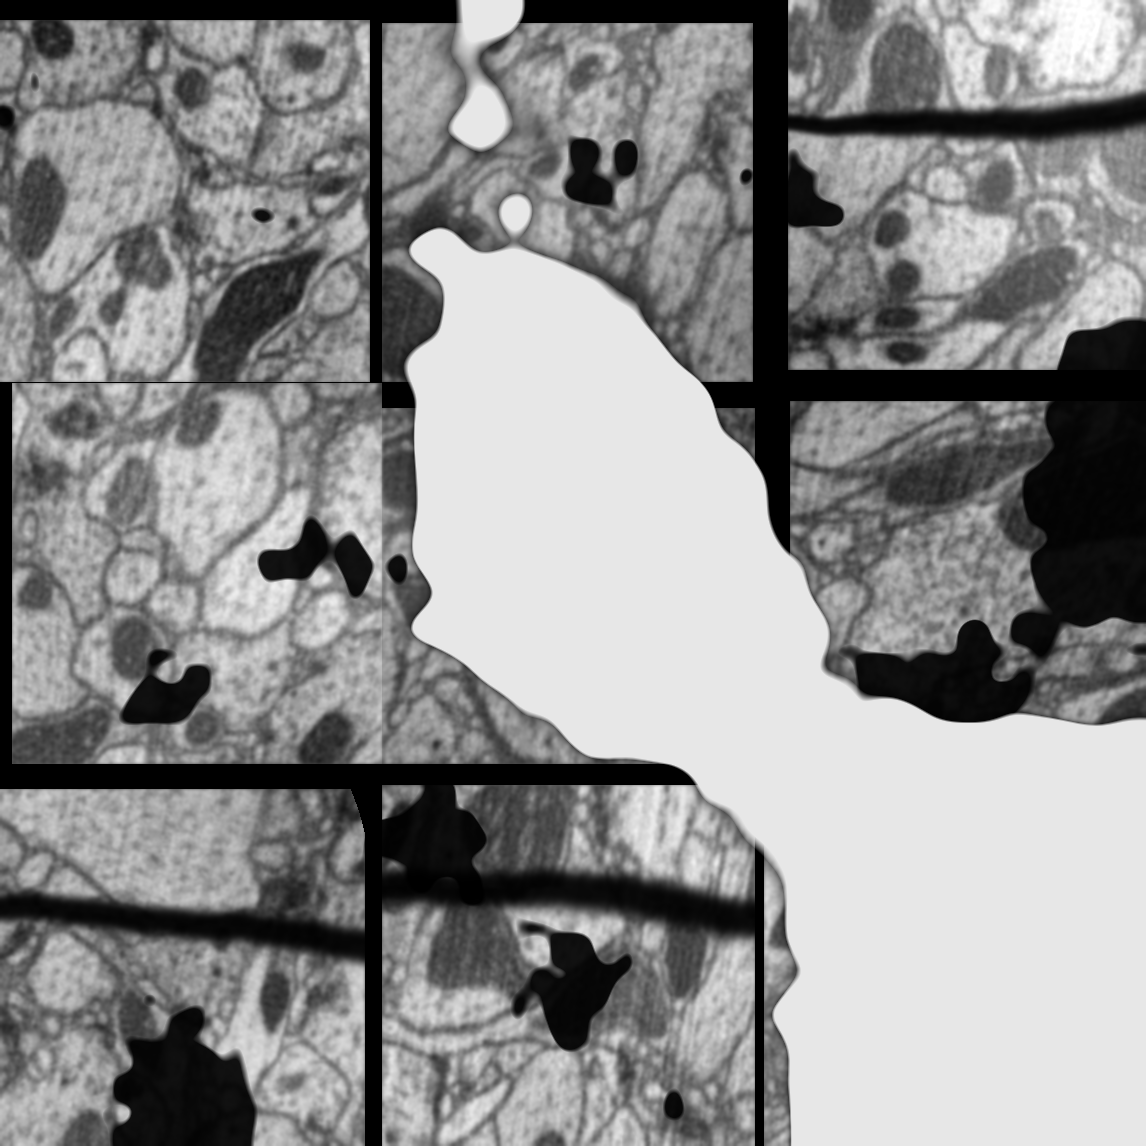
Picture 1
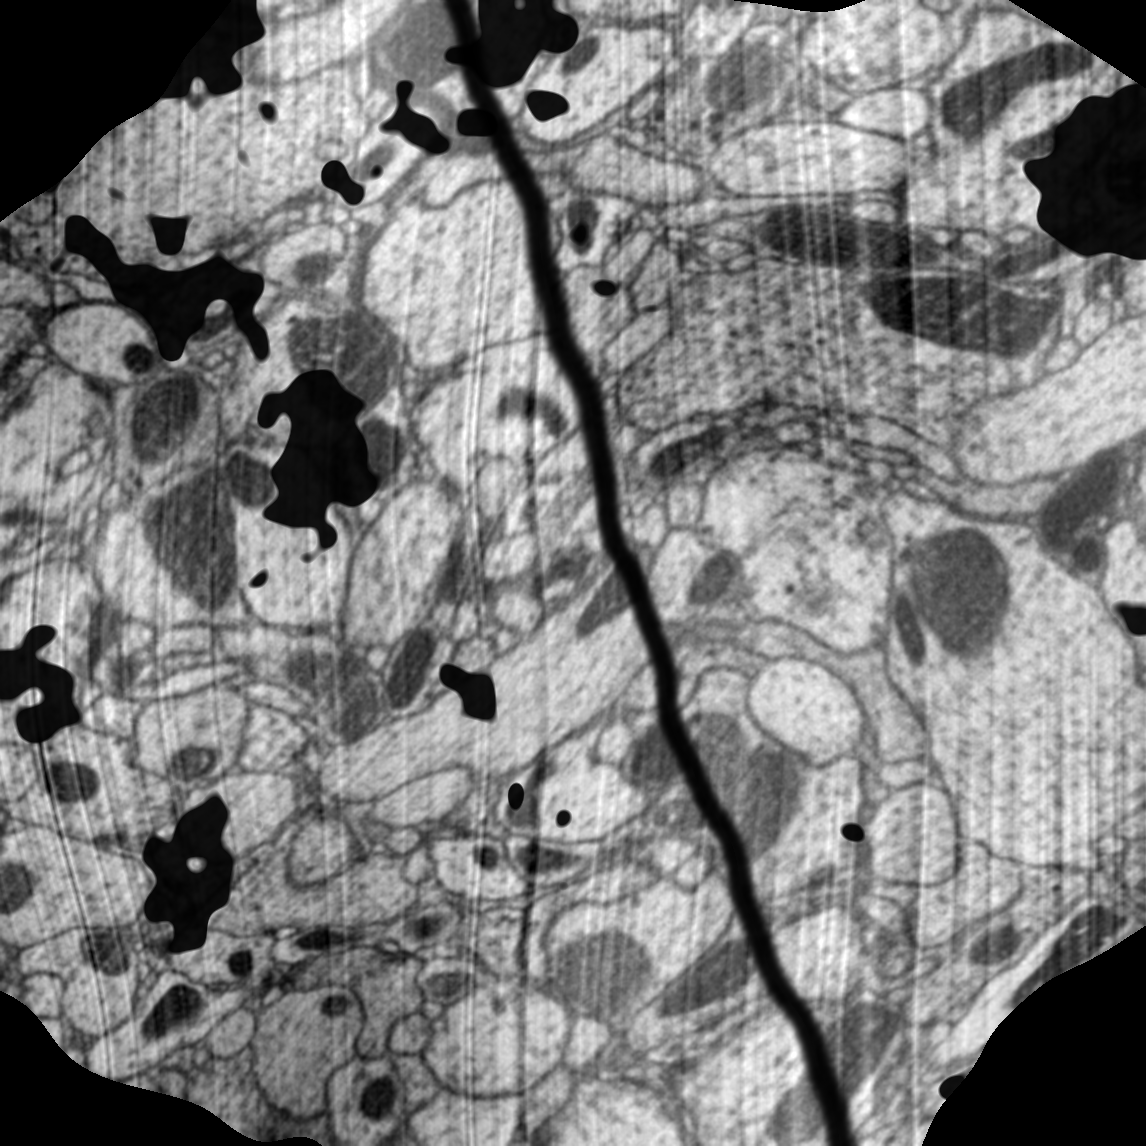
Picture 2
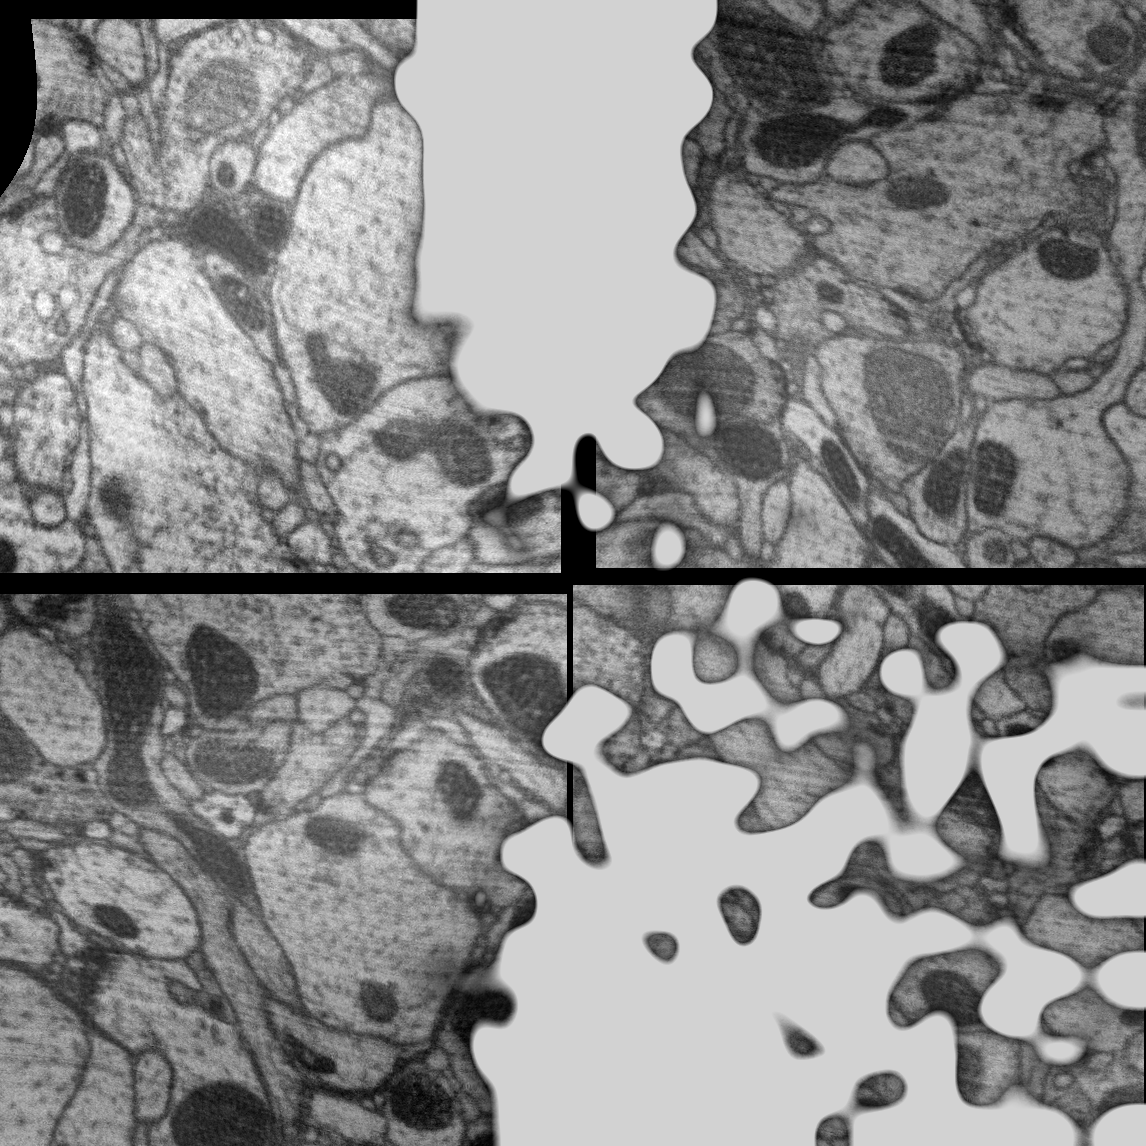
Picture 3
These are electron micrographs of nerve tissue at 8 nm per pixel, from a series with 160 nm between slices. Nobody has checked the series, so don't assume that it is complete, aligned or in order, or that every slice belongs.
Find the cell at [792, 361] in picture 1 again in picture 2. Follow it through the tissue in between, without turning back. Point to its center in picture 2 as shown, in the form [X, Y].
[418, 868]

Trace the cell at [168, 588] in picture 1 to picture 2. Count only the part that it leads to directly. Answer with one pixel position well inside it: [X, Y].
[419, 1084]

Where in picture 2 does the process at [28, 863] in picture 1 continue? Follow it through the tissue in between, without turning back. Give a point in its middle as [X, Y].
[891, 776]

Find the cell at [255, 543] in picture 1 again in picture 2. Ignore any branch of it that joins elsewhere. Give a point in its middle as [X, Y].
[468, 1130]

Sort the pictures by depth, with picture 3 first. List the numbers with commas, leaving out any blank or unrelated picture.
3, 2, 1

